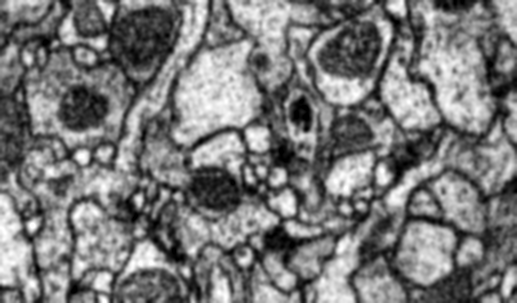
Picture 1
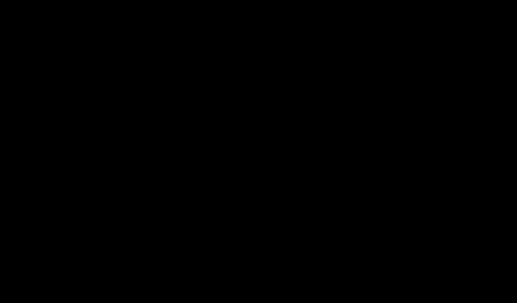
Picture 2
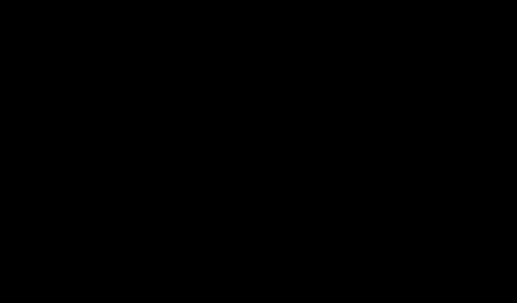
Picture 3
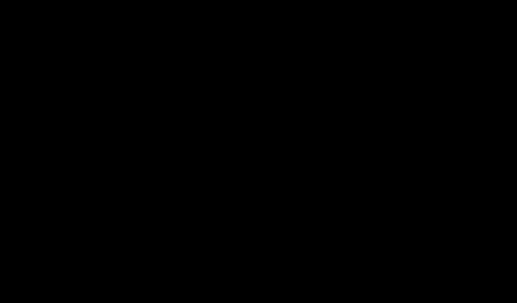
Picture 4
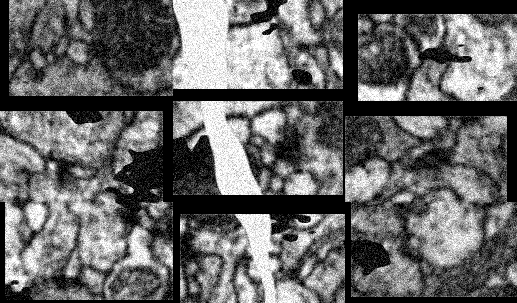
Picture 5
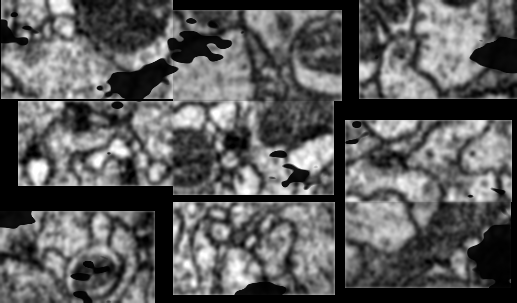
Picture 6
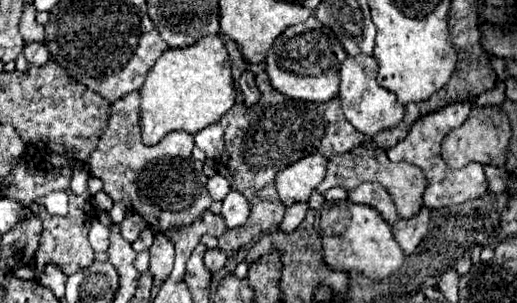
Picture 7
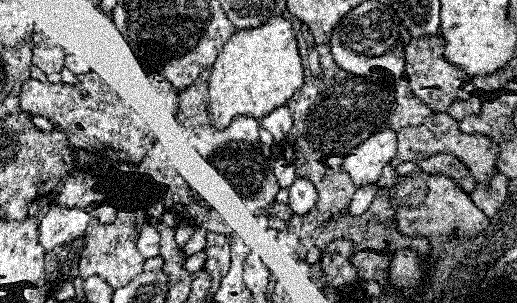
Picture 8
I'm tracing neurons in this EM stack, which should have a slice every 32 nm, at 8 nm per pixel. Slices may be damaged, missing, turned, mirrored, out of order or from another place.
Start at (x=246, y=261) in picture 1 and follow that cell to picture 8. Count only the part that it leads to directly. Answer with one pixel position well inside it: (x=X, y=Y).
(x=288, y=243)

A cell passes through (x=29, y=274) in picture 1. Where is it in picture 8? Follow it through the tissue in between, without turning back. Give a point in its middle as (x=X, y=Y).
(x=0, y=270)

